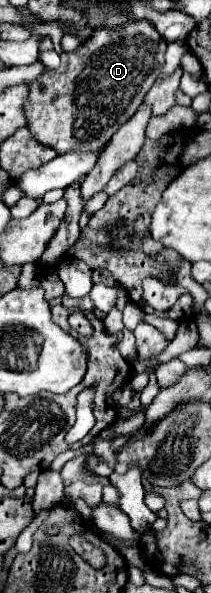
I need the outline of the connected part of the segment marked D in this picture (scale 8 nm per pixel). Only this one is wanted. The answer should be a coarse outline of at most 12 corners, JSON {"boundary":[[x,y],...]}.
{"boundary":[[148,21],[100,27],[32,81],[36,141],[98,149],[164,65]]}

